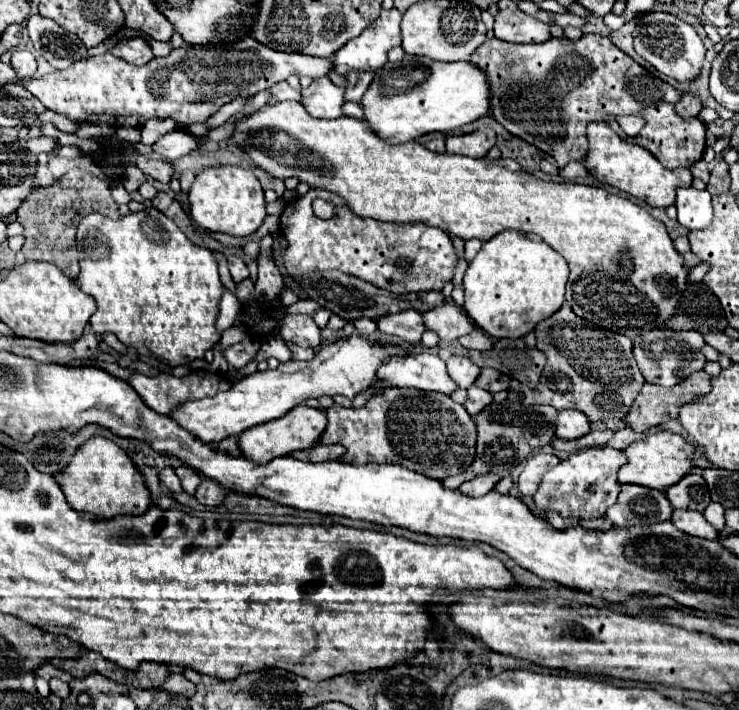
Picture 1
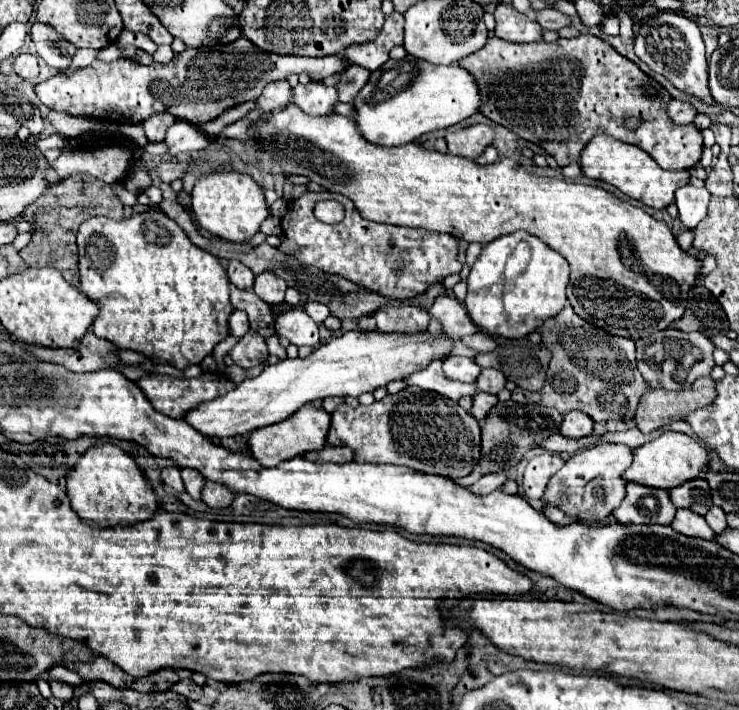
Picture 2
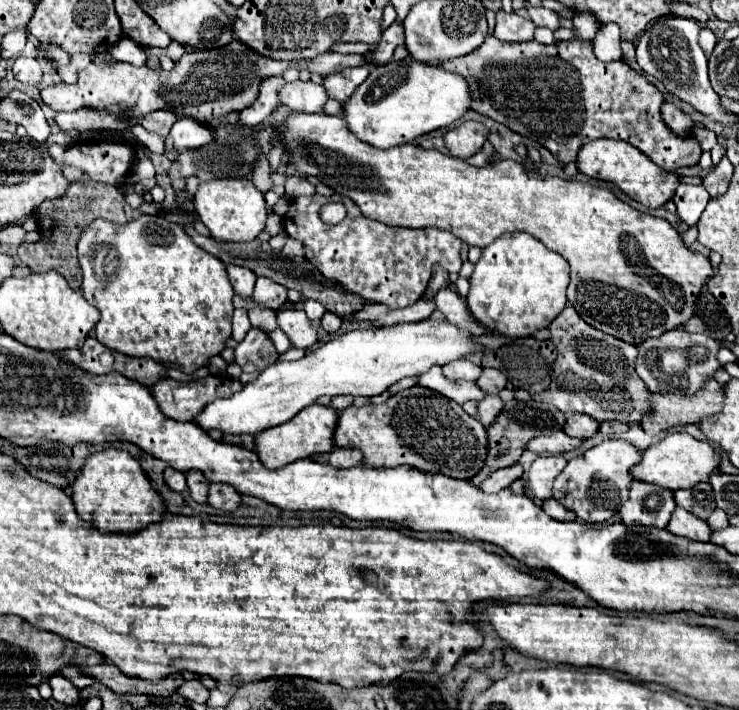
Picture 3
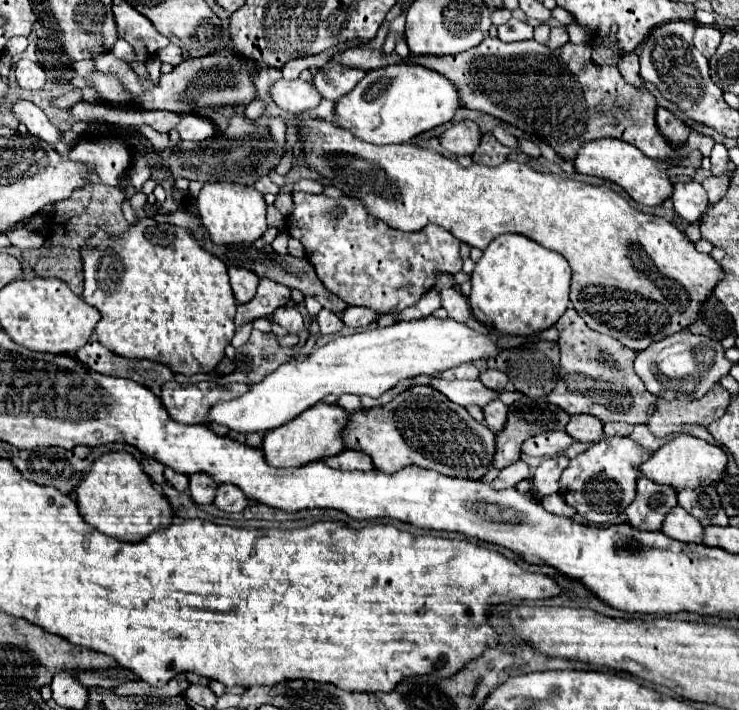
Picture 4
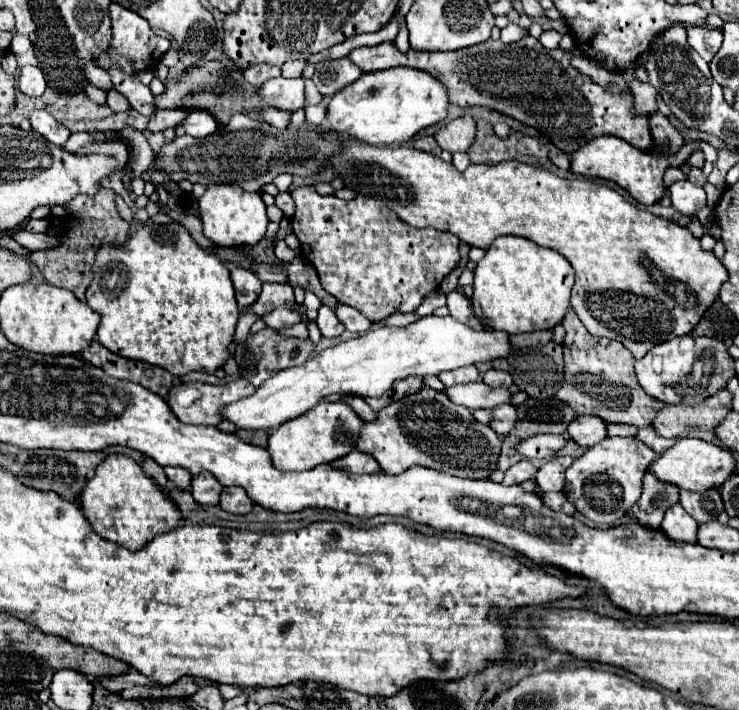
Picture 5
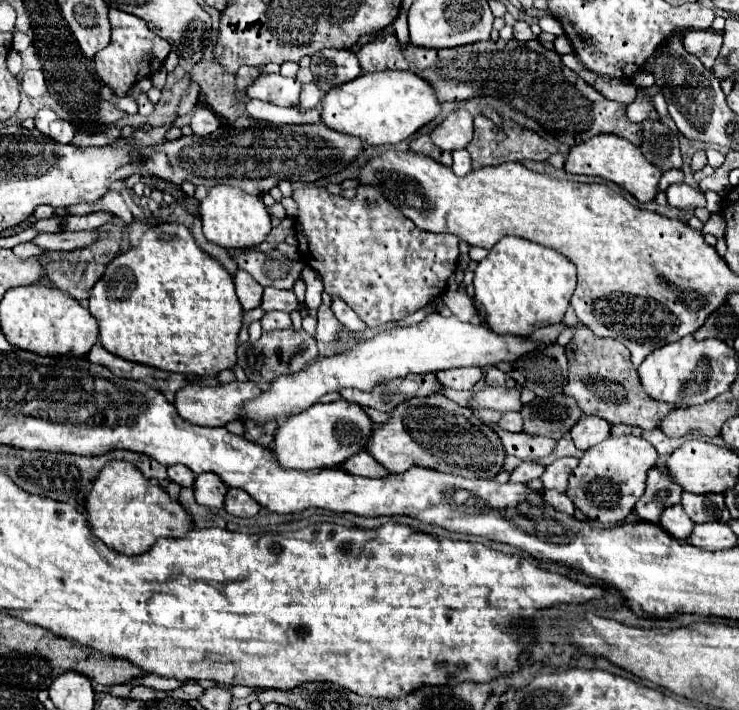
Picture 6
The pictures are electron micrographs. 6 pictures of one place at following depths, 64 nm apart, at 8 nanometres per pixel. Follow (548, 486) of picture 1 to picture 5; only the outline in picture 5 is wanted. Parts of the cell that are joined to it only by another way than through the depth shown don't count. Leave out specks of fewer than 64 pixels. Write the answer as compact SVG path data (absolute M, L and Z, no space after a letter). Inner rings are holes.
M604 438L600 444L588 448L566 470L564 494L576 510L592 522L614 526L640 498L642 478L652 460L656 460L656 452L638 438Z

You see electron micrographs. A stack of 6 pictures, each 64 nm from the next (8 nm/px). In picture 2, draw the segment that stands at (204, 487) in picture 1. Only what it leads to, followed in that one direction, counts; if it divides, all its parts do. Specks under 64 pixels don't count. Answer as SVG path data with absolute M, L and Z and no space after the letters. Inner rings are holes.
M206 482L204 484L204 492L202 492L202 500L210 506L210 508L228 508L234 500L234 492L222 484L216 482Z

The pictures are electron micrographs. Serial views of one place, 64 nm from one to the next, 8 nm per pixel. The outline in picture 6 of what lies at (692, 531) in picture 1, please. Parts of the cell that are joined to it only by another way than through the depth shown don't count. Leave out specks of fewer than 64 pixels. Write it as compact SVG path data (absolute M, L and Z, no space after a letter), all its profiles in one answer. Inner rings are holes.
M680 504L668 506L662 514L660 514L660 526L672 534L678 540L686 540L694 528L694 522L690 520L690 516L684 512L684 508Z

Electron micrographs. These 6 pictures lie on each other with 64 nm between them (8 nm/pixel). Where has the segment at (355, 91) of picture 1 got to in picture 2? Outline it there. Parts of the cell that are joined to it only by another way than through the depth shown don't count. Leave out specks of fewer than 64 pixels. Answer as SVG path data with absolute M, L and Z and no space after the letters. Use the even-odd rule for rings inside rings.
M350 66L340 74L340 80L336 82L336 90L340 92L340 102L352 102L358 90L368 82L370 72L366 68Z

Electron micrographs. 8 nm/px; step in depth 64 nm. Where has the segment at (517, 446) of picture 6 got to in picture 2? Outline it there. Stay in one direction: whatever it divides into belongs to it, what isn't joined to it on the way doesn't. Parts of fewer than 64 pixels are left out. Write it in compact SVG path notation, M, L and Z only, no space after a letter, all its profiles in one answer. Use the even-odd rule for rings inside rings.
M552 434L548 436L548 440L542 440L540 442L540 448L544 450L550 450L550 452L570 452L574 454L574 450L582 450L582 448L588 448L590 444L596 444L600 436L586 436L586 438L566 438L566 436L560 436L560 434Z

